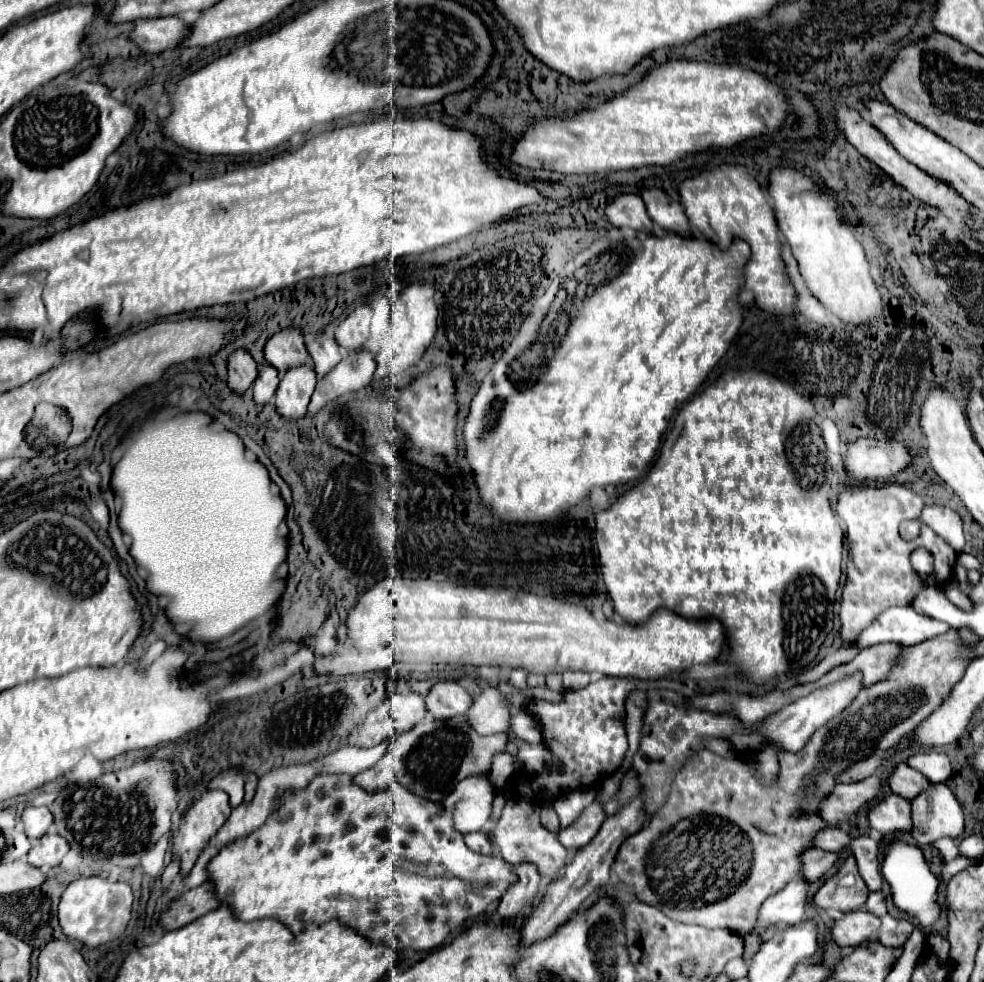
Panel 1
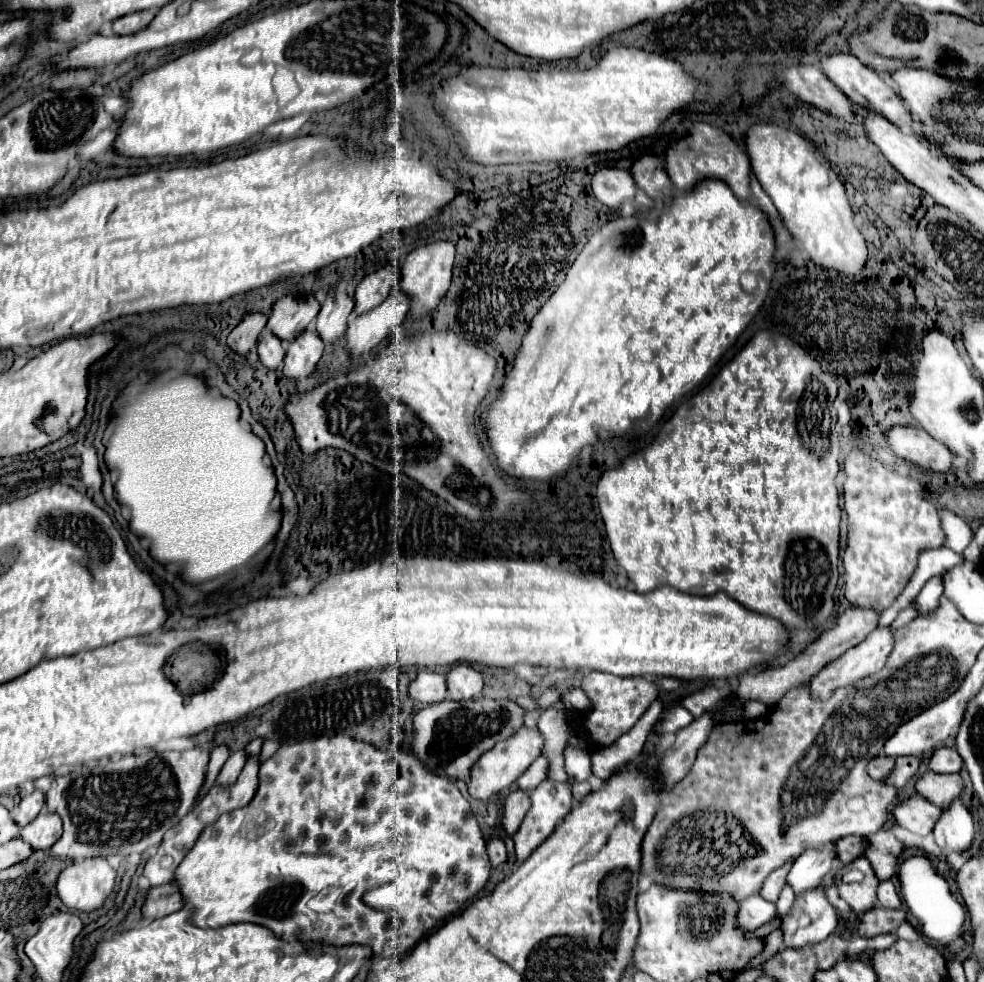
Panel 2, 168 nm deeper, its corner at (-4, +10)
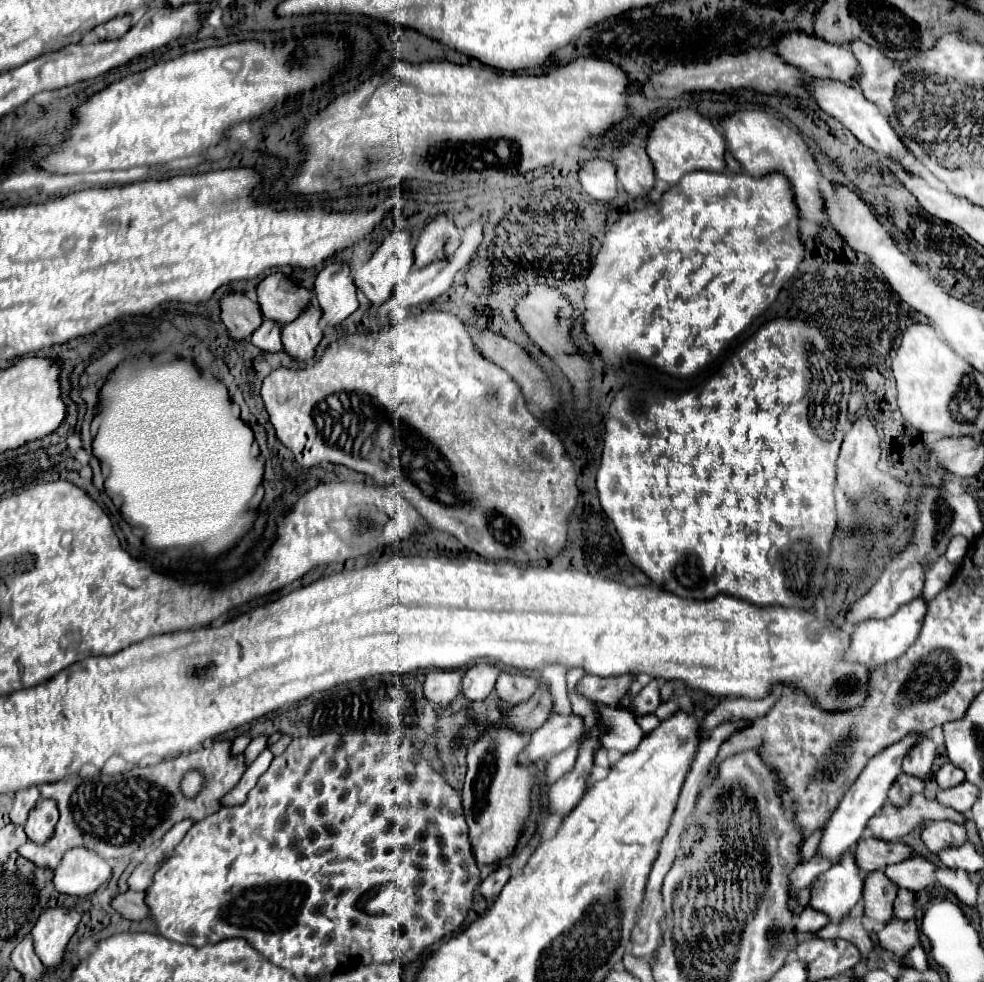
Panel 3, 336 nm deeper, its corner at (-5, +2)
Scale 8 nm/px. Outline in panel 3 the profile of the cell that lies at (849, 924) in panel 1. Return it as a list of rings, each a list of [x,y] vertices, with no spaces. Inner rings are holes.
[[[894,917],[876,937],[880,947],[892,951],[896,957],[906,957],[920,943],[920,929],[916,921],[900,921]]]

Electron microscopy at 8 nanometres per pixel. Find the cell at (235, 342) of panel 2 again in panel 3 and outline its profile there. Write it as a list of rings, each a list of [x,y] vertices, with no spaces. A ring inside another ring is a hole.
[[[226,293],[220,297],[220,317],[228,327],[230,337],[248,339],[262,321],[258,303],[250,301],[244,293]]]

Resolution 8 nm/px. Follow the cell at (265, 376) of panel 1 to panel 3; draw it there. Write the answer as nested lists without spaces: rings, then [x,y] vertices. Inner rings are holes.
[[[266,319],[262,321],[262,325],[252,333],[250,341],[262,349],[262,351],[280,351],[282,349],[282,341],[280,341],[280,325],[276,325],[276,321]]]

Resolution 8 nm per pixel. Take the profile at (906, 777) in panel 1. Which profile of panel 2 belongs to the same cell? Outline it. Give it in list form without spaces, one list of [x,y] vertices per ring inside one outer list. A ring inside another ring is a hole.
[[[927,771],[927,773],[923,773],[923,777],[917,779],[915,789],[917,789],[919,795],[923,795],[933,805],[943,807],[943,805],[949,805],[951,799],[961,795],[963,781],[961,781],[959,773],[955,773],[955,775],[941,775],[941,773]]]

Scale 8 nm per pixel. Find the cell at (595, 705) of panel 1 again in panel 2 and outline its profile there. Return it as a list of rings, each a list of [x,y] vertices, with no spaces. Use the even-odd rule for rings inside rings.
[[[591,671],[583,677],[579,685],[591,707],[579,715],[575,715],[573,725],[581,725],[585,735],[591,737],[593,743],[599,743],[599,747],[609,747],[613,741],[617,741],[623,733],[627,733],[639,717],[649,709],[651,701],[657,699],[659,689],[655,691],[655,683],[651,683],[645,677],[615,677],[611,673],[601,673],[601,671]]]

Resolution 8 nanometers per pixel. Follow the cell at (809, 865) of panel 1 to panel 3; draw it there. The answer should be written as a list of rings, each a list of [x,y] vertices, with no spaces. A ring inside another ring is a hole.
[[[864,837],[856,845],[858,865],[864,873],[872,873],[876,869],[884,869],[892,863],[906,861],[914,857],[914,849],[900,841],[882,841],[876,837]]]

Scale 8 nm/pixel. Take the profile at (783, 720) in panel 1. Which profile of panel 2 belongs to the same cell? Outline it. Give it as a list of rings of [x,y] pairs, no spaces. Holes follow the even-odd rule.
[[[881,627],[881,629],[875,629],[867,635],[865,641],[861,641],[859,645],[847,649],[847,653],[843,653],[843,657],[837,657],[833,663],[829,663],[827,667],[823,667],[815,677],[813,681],[809,683],[809,691],[815,699],[819,701],[825,701],[829,699],[835,689],[839,687],[847,687],[847,685],[853,685],[857,683],[859,679],[865,679],[873,673],[877,673],[879,669],[883,669],[885,661],[887,661],[887,655],[891,653],[891,645],[893,645],[893,633],[889,627]]]

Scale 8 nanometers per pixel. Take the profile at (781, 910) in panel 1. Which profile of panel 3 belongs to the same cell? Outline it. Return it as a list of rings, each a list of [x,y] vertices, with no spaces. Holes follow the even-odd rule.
[[[912,733],[912,735],[904,737],[904,741],[890,745],[890,749],[884,749],[884,753],[880,753],[872,761],[868,761],[866,769],[852,783],[852,787],[846,791],[844,799],[840,801],[838,809],[832,813],[828,827],[824,831],[824,837],[822,837],[820,849],[818,849],[820,853],[824,853],[826,857],[832,857],[832,861],[834,861],[840,853],[844,853],[844,849],[850,849],[852,845],[858,843],[858,839],[866,833],[868,819],[874,817],[888,803],[888,789],[894,785],[896,777],[902,773],[904,753],[908,753],[908,749],[912,749],[912,745],[916,743],[916,737],[920,737],[920,735]]]

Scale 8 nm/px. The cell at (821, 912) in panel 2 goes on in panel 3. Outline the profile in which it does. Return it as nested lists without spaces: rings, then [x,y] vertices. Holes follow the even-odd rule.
[[[854,847],[848,849],[836,865],[824,871],[816,881],[810,897],[810,907],[824,911],[832,923],[846,917],[858,903],[864,889],[864,873],[856,865]]]

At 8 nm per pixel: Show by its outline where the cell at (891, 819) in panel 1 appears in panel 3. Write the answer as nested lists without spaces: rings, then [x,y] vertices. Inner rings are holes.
[[[936,821],[928,823],[922,831],[922,841],[932,853],[938,853],[946,847],[960,847],[968,841],[964,825],[956,825],[954,821]]]

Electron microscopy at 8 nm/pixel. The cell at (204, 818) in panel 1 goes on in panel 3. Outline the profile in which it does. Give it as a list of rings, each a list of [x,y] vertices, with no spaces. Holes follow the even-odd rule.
[[[260,735],[260,737],[254,737],[252,743],[246,747],[244,751],[244,757],[246,757],[246,763],[252,763],[264,749],[266,749],[266,743],[268,743],[268,737],[266,735]]]

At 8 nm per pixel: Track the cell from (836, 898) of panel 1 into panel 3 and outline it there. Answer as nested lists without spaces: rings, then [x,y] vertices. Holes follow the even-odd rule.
[[[884,871],[868,873],[864,883],[864,915],[866,928],[871,933],[882,930],[894,917],[894,899],[898,885],[892,883]]]

